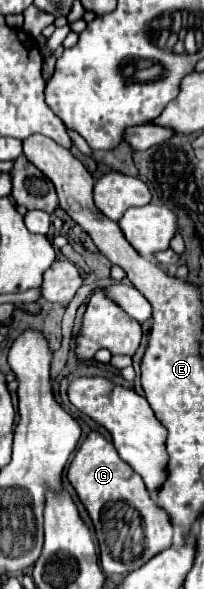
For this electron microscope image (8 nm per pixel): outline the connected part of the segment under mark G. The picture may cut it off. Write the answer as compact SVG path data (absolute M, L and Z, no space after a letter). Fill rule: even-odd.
M91 431L85 437L69 465L67 477L93 521L105 573L131 573L171 545L173 523L169 513L151 501L143 479L119 457L113 443L101 433Z

